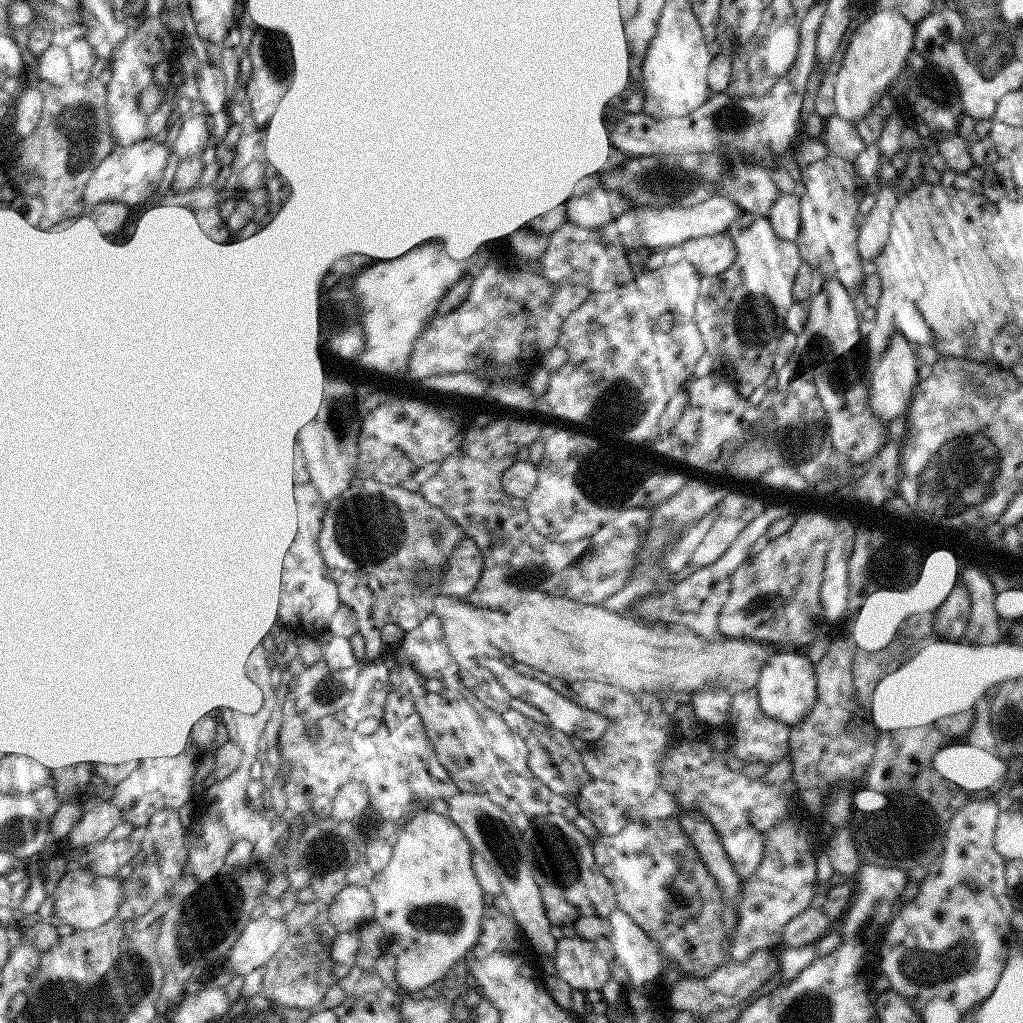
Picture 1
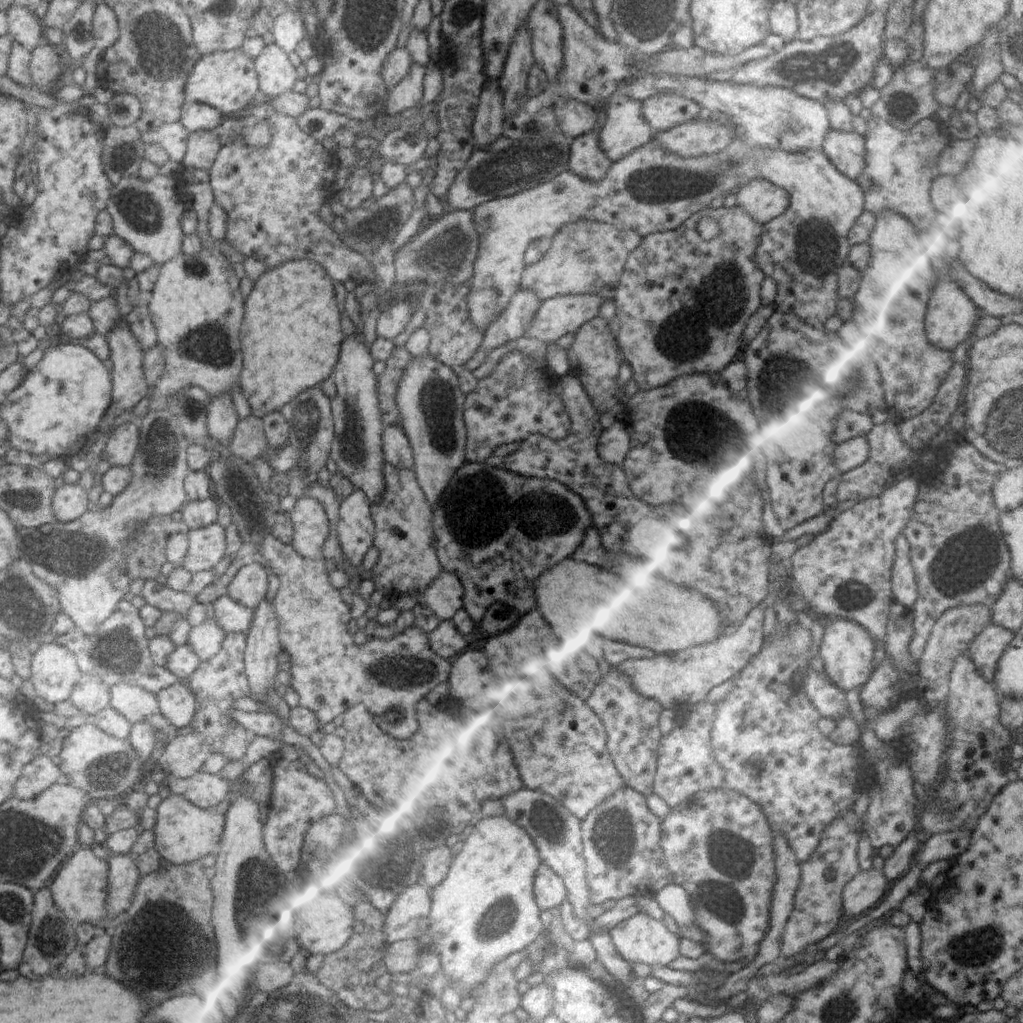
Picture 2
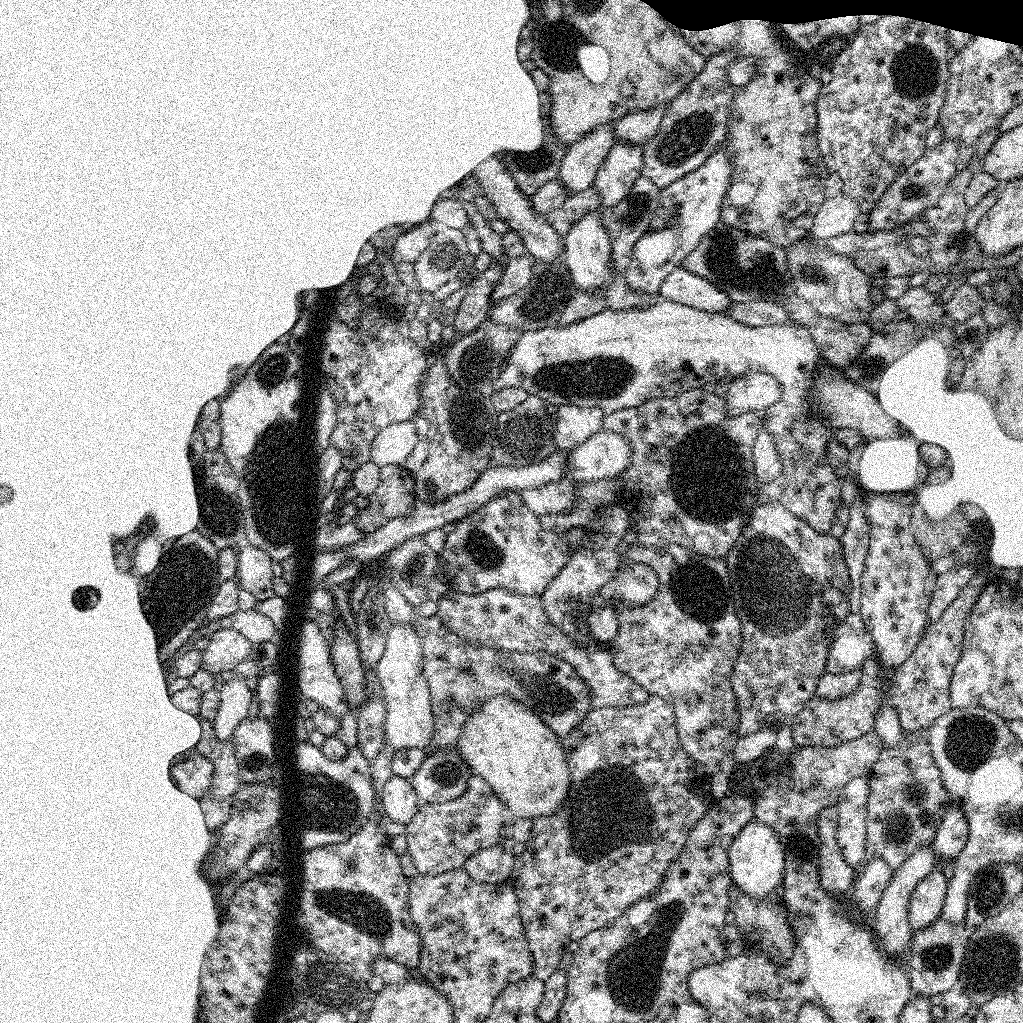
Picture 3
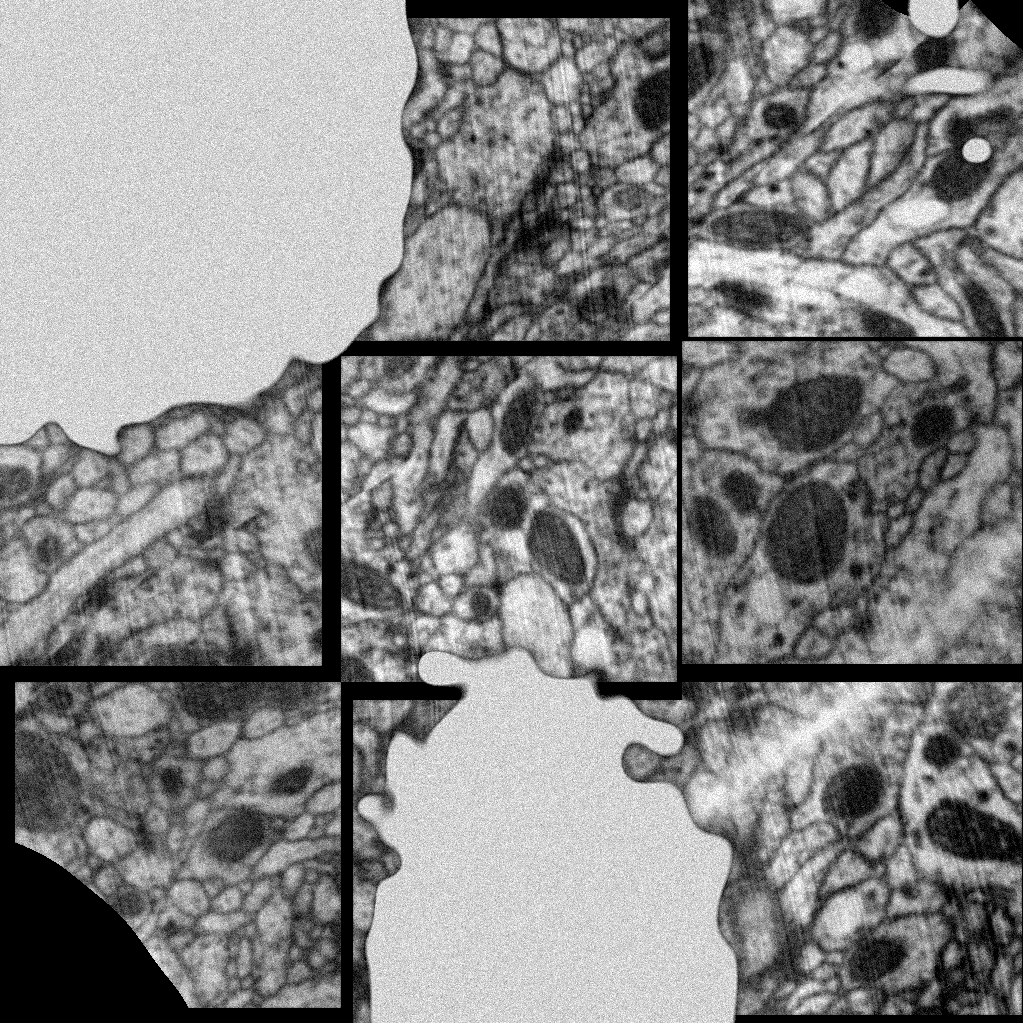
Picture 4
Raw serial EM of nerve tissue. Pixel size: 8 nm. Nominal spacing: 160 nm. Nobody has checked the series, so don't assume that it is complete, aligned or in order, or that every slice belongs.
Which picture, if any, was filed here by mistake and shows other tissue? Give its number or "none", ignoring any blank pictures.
none

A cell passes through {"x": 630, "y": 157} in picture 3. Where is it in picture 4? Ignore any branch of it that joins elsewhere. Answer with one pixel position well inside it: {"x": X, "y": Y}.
{"x": 894, "y": 140}

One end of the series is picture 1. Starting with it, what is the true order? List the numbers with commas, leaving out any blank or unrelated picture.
1, 2, 4, 3

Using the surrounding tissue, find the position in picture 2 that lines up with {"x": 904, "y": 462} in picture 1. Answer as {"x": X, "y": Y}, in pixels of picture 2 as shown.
{"x": 964, "y": 409}

